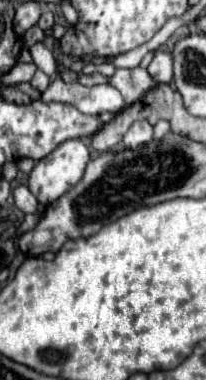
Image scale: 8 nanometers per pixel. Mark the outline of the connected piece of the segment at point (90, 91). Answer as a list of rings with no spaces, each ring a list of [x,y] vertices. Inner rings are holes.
[[[59,76],[49,84],[49,88],[41,94],[43,102],[65,102],[81,110],[83,114],[99,114],[113,112],[117,114],[125,102],[117,88],[111,84],[101,86],[81,86],[81,84],[65,84]]]

